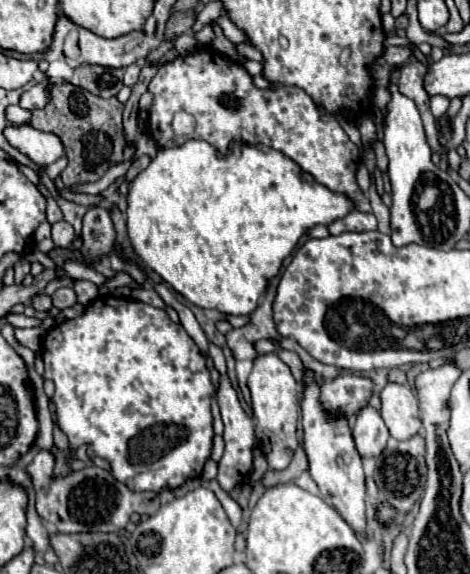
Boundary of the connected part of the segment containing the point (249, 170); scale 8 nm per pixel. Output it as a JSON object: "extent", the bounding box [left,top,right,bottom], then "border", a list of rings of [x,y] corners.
{"extent":[126,140,354,316],"border":[[[188,140],[184,146],[178,148],[164,148],[158,150],[156,158],[148,164],[146,170],[142,170],[128,188],[128,210],[126,210],[126,226],[128,226],[128,238],[132,242],[134,252],[138,254],[138,258],[144,262],[146,268],[154,270],[158,276],[164,278],[166,284],[170,284],[178,294],[182,294],[188,302],[200,306],[200,308],[212,308],[218,310],[222,314],[228,316],[246,316],[252,314],[254,308],[258,306],[258,298],[266,292],[268,280],[272,276],[278,274],[282,262],[294,252],[298,240],[302,234],[306,234],[308,228],[316,226],[316,224],[324,224],[330,226],[334,220],[344,218],[348,212],[354,210],[354,204],[338,192],[328,190],[326,186],[322,186],[320,182],[316,182],[312,176],[308,178],[304,174],[304,170],[290,160],[288,156],[284,156],[282,152],[268,148],[268,146],[248,146],[248,144],[232,144],[232,152],[226,158],[218,158],[216,156],[216,148],[204,140]]]}

